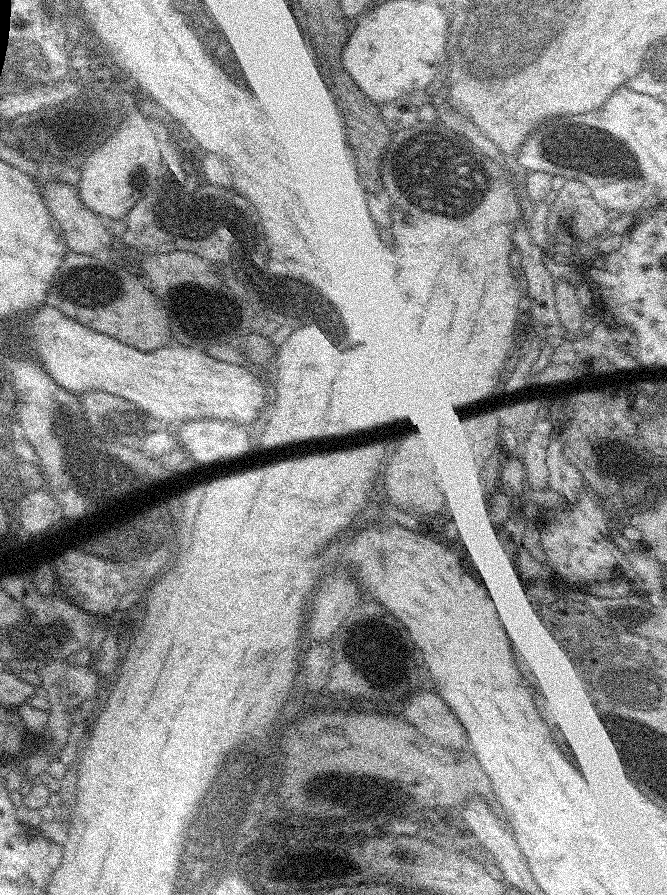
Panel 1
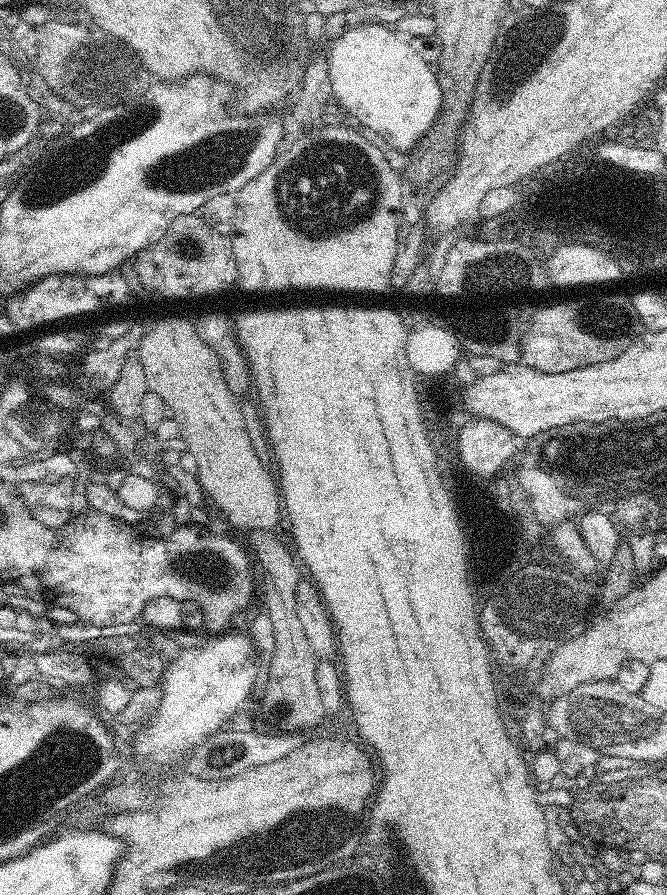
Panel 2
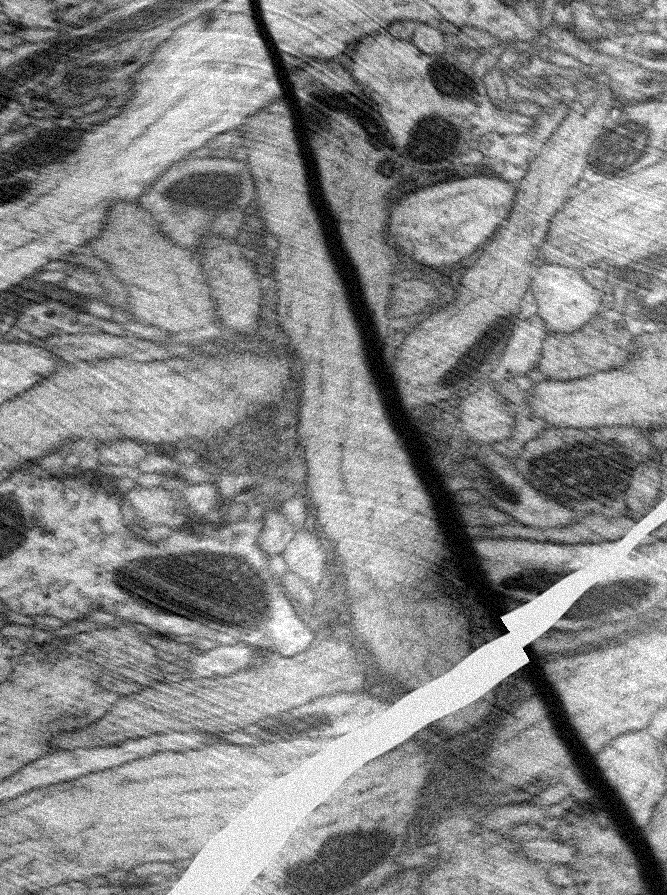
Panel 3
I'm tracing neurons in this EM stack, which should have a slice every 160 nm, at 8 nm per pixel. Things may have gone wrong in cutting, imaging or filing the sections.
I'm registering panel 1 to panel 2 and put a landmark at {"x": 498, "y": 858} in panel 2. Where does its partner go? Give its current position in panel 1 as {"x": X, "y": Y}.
{"x": 126, "y": 804}

